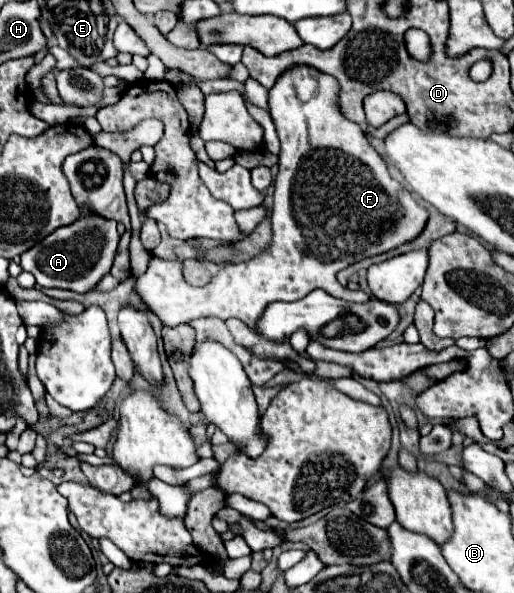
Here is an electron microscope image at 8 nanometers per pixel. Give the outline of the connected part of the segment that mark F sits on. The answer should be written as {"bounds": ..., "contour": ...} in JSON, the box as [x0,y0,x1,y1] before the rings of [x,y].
{"bounds":[135,66,429,330],"contour":[[[293,66],[287,70],[287,74],[279,76],[275,86],[269,90],[271,118],[281,140],[279,174],[275,178],[271,214],[273,240],[259,256],[241,264],[227,264],[219,268],[213,274],[213,280],[203,288],[195,288],[185,282],[183,270],[177,268],[177,262],[181,260],[167,262],[153,256],[147,272],[139,276],[135,290],[165,326],[177,326],[185,320],[201,316],[217,316],[223,320],[239,318],[251,330],[257,330],[257,322],[271,302],[301,300],[317,288],[347,302],[367,302],[369,296],[365,292],[351,292],[337,282],[335,274],[359,260],[407,244],[423,232],[429,212],[417,204],[415,196],[401,182],[391,178],[387,164],[377,150],[371,148],[361,126],[339,114],[339,106],[335,102],[337,94],[337,80],[311,66]]]}

